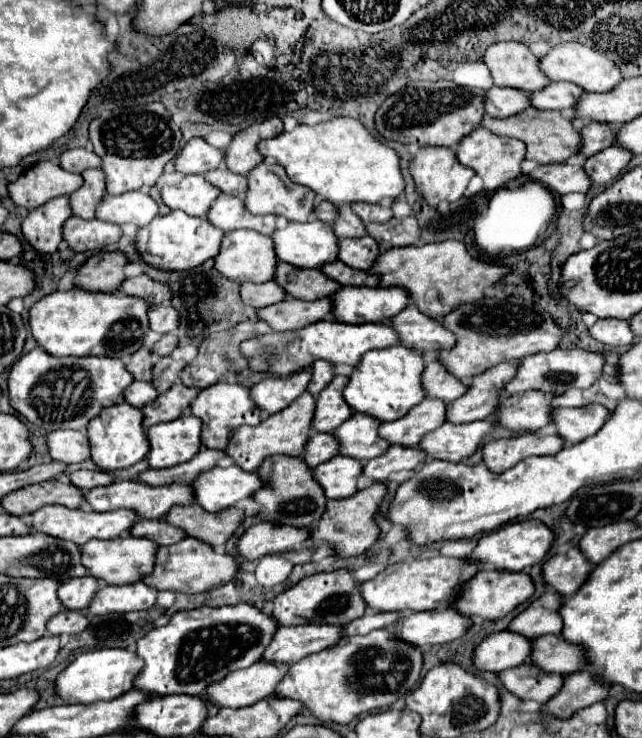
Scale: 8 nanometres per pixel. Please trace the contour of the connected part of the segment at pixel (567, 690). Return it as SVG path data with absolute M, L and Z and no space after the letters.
M587 670L573 672L569 676L563 676L563 688L547 704L541 706L541 712L565 720L571 718L579 708L587 708L595 702L605 700L607 692L609 688L599 688Z

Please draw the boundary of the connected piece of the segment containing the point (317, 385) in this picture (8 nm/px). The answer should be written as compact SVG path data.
M317 360L313 364L313 378L307 386L307 390L313 394L313 396L319 396L319 392L323 388L327 388L327 384L333 380L335 372L333 372L333 364L329 364L327 360Z

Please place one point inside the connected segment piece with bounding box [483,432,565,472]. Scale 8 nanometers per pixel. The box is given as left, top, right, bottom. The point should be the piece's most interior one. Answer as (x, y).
(499, 455)

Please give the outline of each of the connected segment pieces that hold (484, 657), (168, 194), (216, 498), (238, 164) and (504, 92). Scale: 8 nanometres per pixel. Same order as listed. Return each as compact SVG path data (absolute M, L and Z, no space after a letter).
M497 632L473 650L471 662L479 672L501 672L523 664L529 656L529 648L531 640L511 632Z
M187 174L179 184L165 184L161 190L163 202L171 210L183 210L191 216L205 218L207 210L221 194L203 174Z
M237 464L229 468L211 468L211 472L203 472L199 480L195 480L195 502L199 502L205 510L217 512L235 506L239 500L253 496L261 490L265 482L257 472L245 472Z
M273 116L265 122L257 122L251 124L249 128L241 130L239 134L235 134L233 142L229 144L229 148L225 150L227 156L227 168L231 172L239 172L239 174L249 174L259 162L263 162L263 156L257 150L259 140L263 138L271 138L283 132L283 122L281 118Z
M493 86L487 90L487 114L493 118L509 118L523 110L527 110L529 104L529 92L517 90L517 88L499 88Z

